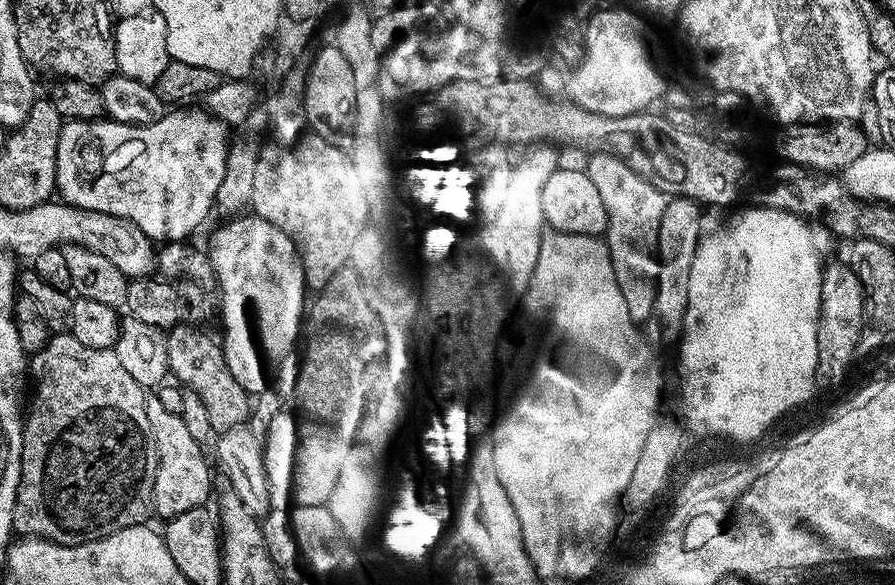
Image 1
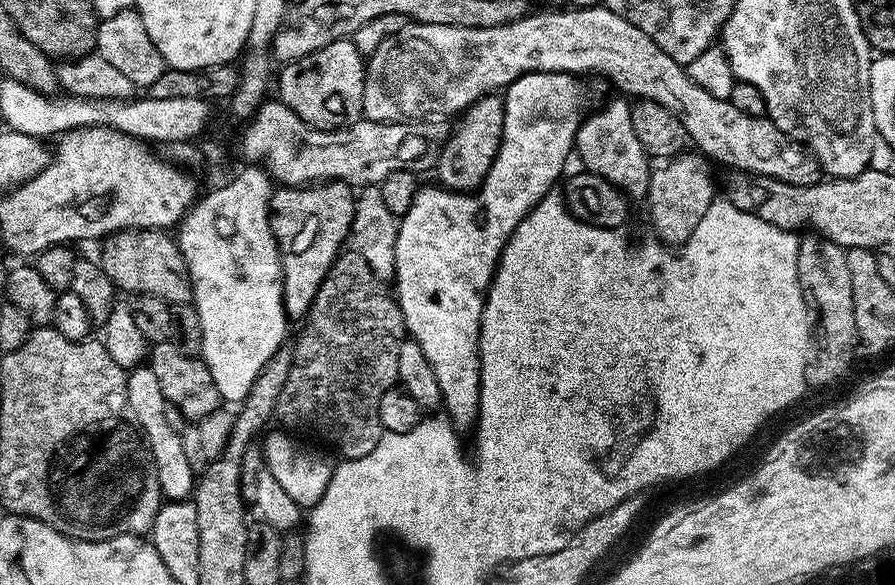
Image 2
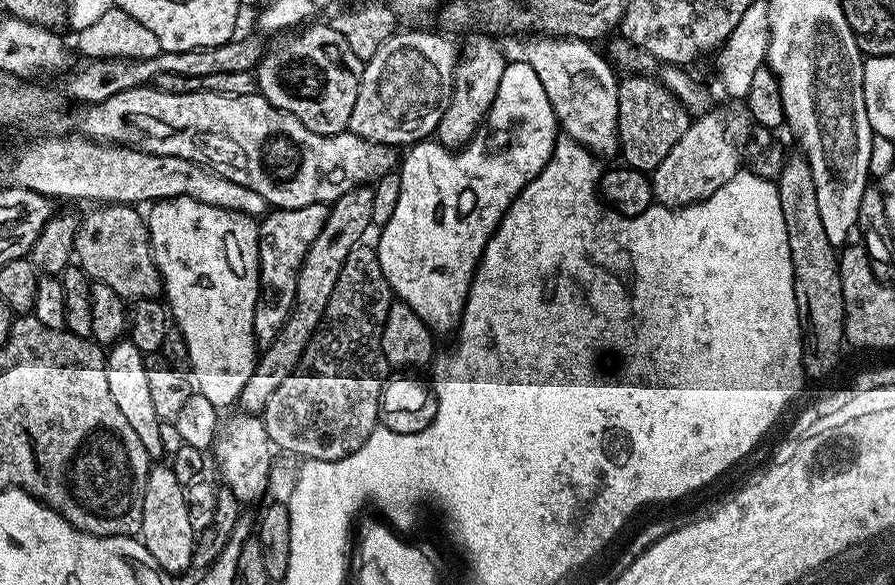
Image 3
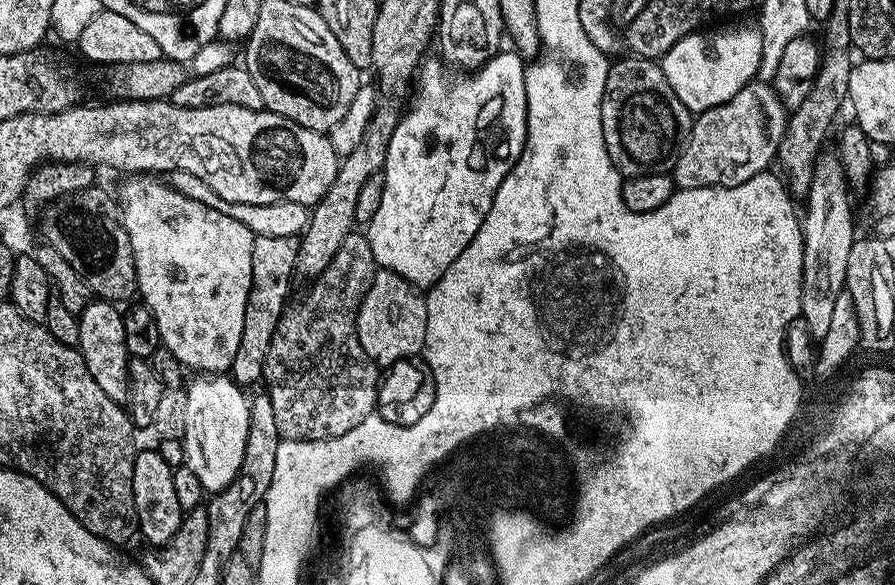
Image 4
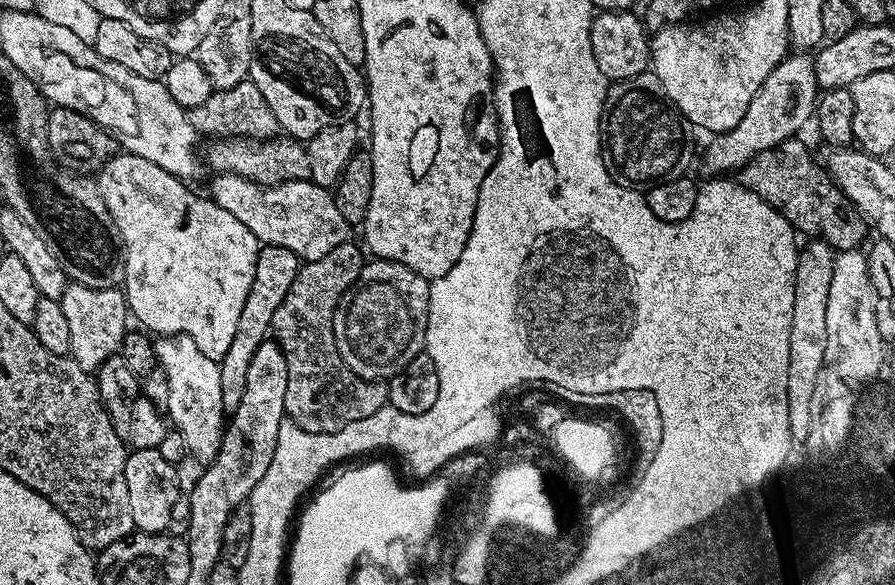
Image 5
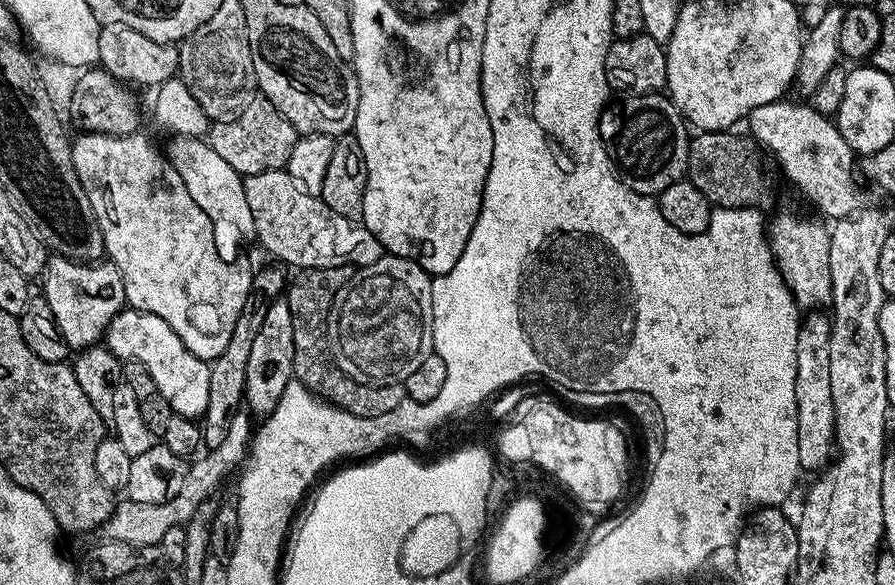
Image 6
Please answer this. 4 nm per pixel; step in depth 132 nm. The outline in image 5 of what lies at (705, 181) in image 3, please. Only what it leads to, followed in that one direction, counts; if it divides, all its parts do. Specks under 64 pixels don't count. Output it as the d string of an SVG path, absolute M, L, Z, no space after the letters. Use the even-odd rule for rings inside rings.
M789 54L785 56L782 63L774 66L774 70L770 70L770 78L766 78L764 85L758 90L758 94L754 94L754 98L750 98L750 106L746 110L746 114L742 114L742 122L738 122L738 126L734 126L729 132L713 135L709 139L712 141L709 142L708 149L704 152L705 170L712 172L708 174L735 173L744 165L749 164L758 154L762 154L762 150L770 150L782 142L793 139L799 133L796 131L807 120L809 123L813 119L817 99L818 89L816 75L814 74L813 57L808 54Z

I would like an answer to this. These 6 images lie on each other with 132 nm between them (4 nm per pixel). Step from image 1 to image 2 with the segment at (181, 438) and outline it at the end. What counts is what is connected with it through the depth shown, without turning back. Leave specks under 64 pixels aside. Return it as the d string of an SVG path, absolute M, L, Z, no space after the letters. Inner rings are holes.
M141 366L128 372L128 406L134 420L136 416L135 423L148 445L154 474L160 483L161 497L165 501L186 500L193 495L198 476L186 459L186 450L182 450L180 433L171 429L166 422L164 402L162 386L158 386L158 378L154 378L152 367Z

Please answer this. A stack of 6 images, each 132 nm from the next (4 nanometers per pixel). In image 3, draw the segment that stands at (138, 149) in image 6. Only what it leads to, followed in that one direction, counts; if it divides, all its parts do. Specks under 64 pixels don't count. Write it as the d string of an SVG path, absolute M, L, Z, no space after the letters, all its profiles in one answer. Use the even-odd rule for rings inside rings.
M185 196L157 200L148 210L152 257L160 271L166 307L188 347L191 379L199 395L214 402L216 409L233 407L258 359L254 334L254 310L260 297L257 221Z

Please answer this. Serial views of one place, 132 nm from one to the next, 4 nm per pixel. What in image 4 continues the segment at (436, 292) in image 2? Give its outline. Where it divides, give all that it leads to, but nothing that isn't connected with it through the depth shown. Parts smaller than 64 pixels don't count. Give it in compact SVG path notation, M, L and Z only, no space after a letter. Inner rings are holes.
M501 50L496 55L491 56L485 64L480 65L471 74L464 74L461 80L451 80L450 77L444 76L446 71L445 65L439 59L423 61L422 67L418 72L418 87L415 89L416 101L412 104L412 109L405 111L400 117L398 126L394 130L394 134L390 138L390 144L386 150L386 162L382 169L382 179L384 189L382 190L382 198L378 202L378 210L374 210L371 220L366 224L366 235L370 242L370 250L374 254L377 265L385 272L393 272L402 278L406 278L410 283L415 284L421 290L427 290L436 284L444 275L446 270L450 270L450 266L454 262L454 258L458 258L458 254L462 254L462 250L466 250L466 246L470 246L470 242L474 238L474 234L478 234L478 226L482 226L484 216L490 210L490 206L494 202L494 194L498 190L498 186L502 186L502 182L510 174L510 170L514 166L514 162L518 162L518 158L524 149L526 142L526 92L524 82L525 61L522 59L521 53L515 50Z

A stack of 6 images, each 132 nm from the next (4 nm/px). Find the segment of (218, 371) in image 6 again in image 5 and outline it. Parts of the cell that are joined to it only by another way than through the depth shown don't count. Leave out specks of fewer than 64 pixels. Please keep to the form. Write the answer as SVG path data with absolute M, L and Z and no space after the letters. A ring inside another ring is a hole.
M266 244L256 255L254 282L250 282L250 294L246 294L246 306L242 306L242 315L238 318L238 330L234 330L234 339L230 341L230 350L218 361L222 378L222 402L225 413L231 414L245 393L246 374L250 362L258 351L258 346L269 339L272 330L274 310L282 306L282 298L290 294L290 286L294 286L294 278L302 267L302 261L294 254L294 250L286 250L286 246Z

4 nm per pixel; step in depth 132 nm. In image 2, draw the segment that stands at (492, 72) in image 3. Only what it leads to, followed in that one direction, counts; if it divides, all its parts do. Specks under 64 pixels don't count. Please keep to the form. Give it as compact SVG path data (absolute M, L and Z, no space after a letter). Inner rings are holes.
M500 94L484 96L459 113L460 125L451 129L435 159L434 173L441 185L451 192L474 192L486 178L498 154L504 125L504 97Z

